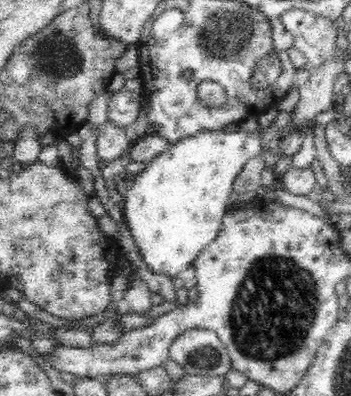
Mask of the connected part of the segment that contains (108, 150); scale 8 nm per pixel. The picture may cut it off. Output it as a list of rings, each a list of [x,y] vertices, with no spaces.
[[[107,119],[96,131],[97,157],[102,165],[128,152],[132,140],[125,135],[123,127],[116,126],[114,122]]]

